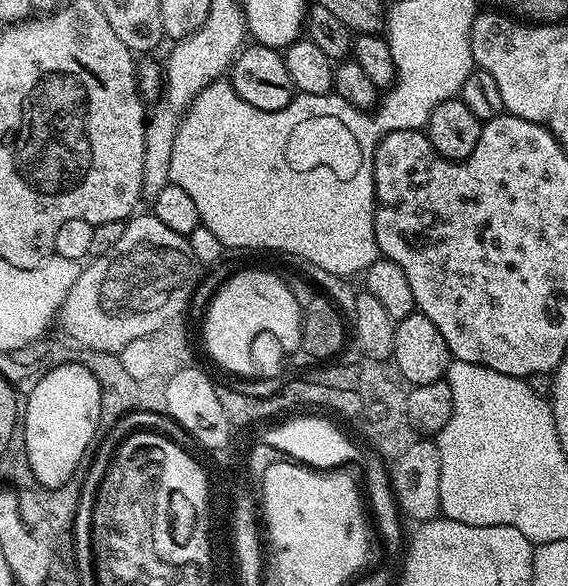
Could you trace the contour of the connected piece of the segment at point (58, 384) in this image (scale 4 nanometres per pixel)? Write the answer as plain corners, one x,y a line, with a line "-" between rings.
69,360
62,362
58,368
46,372
38,384
34,384
32,390
27,391
22,415
22,425
25,432
26,456
29,460
29,468
32,470
33,479
49,490
58,489
68,481
77,477
76,469
80,461
85,461
90,440
98,435
99,414
102,408
102,392
99,382
88,370
82,361

